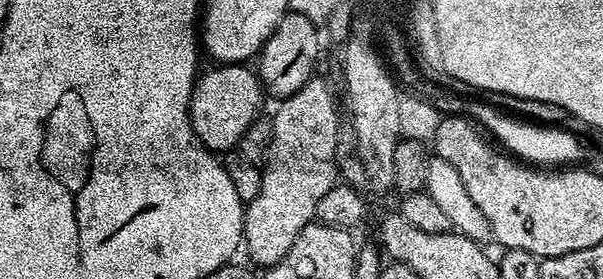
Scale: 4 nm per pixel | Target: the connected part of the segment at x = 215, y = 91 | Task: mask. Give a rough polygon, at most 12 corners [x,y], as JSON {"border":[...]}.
{"border":[[251,65],[197,77],[188,115],[201,146],[239,147],[266,91]]}

